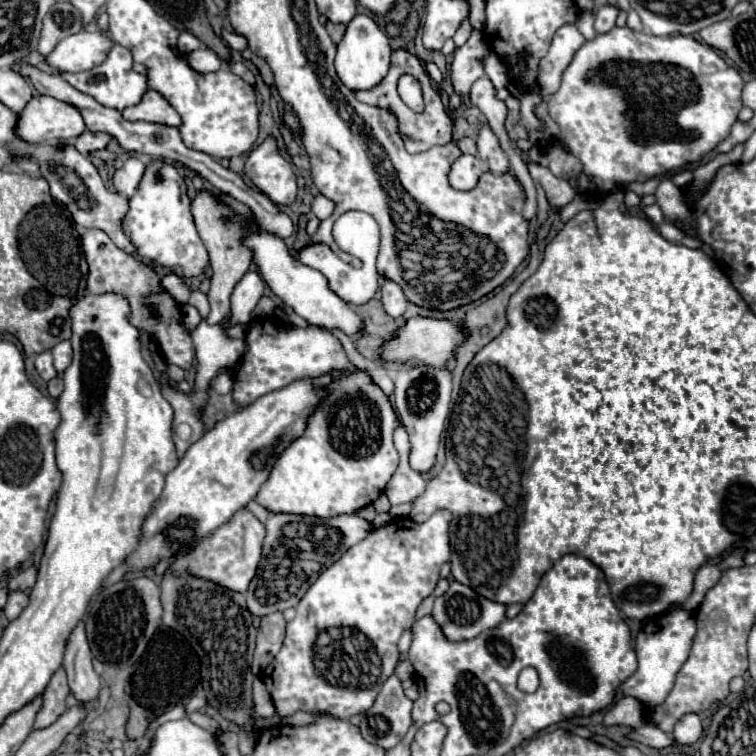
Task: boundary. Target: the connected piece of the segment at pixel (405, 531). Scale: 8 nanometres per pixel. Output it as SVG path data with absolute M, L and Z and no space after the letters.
M441 509L429 521L415 523L411 519L397 519L353 545L339 561L325 569L319 579L309 587L299 605L297 615L287 623L287 635L281 651L271 663L271 699L281 717L295 711L307 713L333 713L335 717L349 719L355 713L365 713L373 705L381 685L393 675L399 661L397 641L405 629L415 623L417 607L427 599L439 581L439 569L449 561L449 521L451 513Z

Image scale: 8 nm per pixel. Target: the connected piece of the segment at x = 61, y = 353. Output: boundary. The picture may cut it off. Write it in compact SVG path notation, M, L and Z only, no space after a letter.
M61 341L57 343L53 349L53 365L57 369L57 375L61 377L65 373L65 369L71 365L71 359L73 359L73 349L71 349L71 343L69 341Z

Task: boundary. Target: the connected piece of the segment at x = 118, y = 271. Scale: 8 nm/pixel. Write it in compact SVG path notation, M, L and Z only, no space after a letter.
M89 229L83 235L83 249L89 263L87 291L93 295L103 295L103 293L123 295L131 307L129 311L131 325L145 329L149 337L157 341L159 351L163 351L167 363L179 365L181 369L189 369L195 359L195 349L191 337L181 327L181 305L159 285L157 273L137 257L121 253L121 249L117 249L113 241L101 231Z

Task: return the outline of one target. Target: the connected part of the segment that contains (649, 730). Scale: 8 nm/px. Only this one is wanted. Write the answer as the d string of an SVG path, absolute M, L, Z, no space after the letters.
M649 721L649 725L641 725L637 729L631 729L627 733L627 739L631 741L637 741L637 743L643 743L643 745L649 745L649 747L655 747L655 749L663 749L663 747L669 747L673 741L667 733L663 733L661 729L657 727L651 727L655 725L653 721Z

